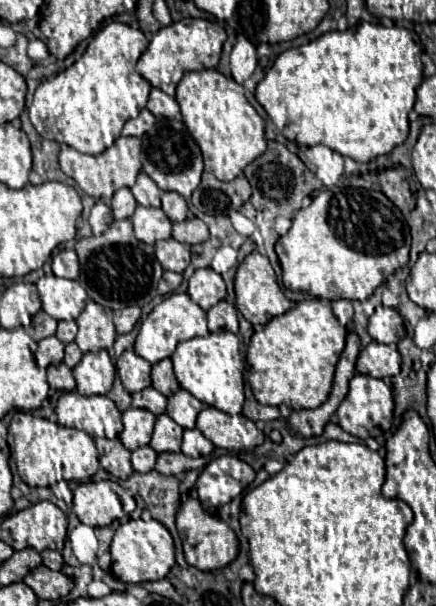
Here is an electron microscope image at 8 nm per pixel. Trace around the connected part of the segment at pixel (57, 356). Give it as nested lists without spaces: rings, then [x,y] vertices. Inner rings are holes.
[[[46,337],[38,343],[36,351],[36,363],[40,369],[46,369],[50,365],[60,365],[64,359],[64,343],[56,337]]]

